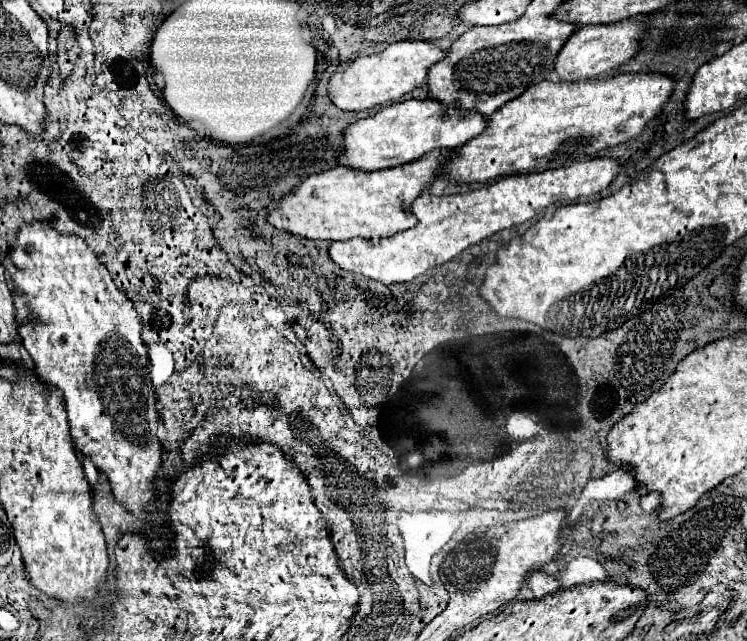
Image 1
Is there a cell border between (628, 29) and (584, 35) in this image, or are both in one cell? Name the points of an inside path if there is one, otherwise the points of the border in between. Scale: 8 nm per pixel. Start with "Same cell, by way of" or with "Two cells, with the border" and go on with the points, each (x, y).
Same cell, by way of (603, 31)

